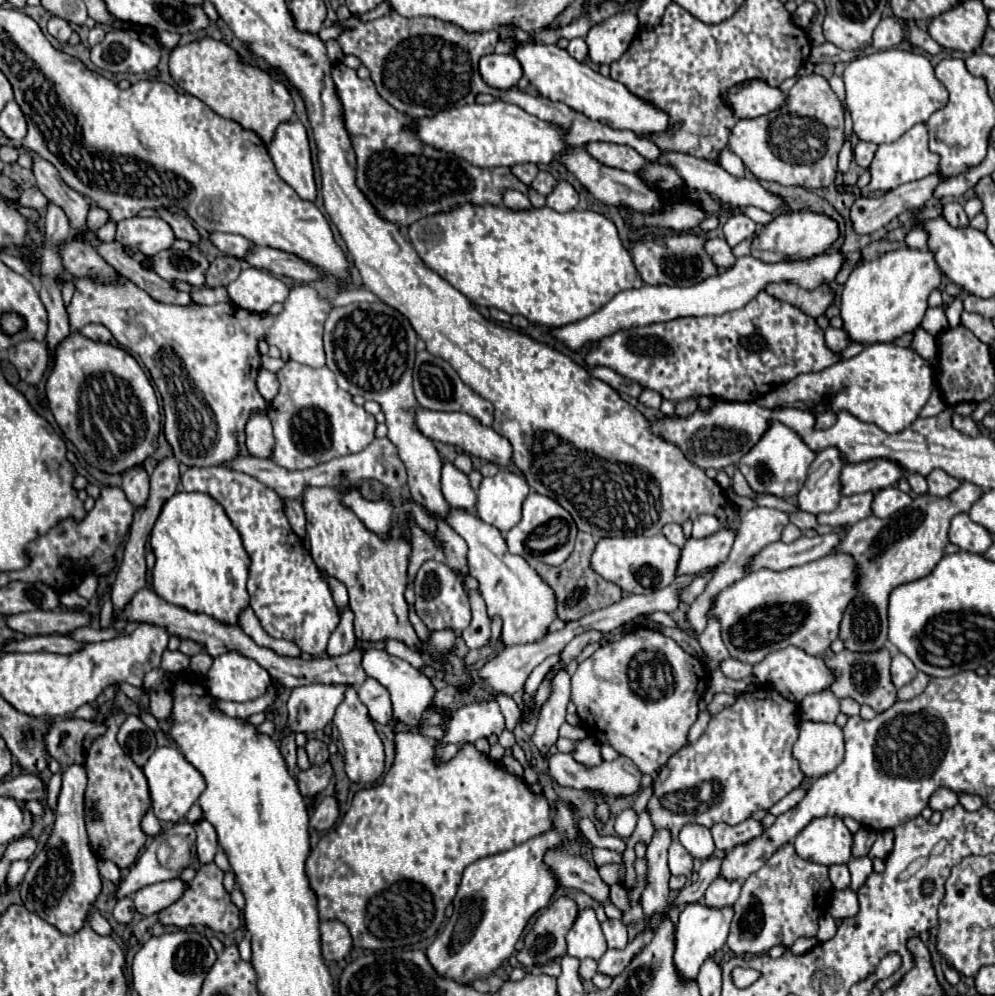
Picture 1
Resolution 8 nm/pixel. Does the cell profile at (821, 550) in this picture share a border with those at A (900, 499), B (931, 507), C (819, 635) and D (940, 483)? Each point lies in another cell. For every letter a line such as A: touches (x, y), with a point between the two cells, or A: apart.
A: apart
B: touches (840, 542)
C: touches (794, 566)
D: apart

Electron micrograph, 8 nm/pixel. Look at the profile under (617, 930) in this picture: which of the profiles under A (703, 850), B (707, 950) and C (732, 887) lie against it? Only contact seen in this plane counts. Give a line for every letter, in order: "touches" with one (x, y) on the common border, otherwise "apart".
A: apart
B: apart
C: apart

